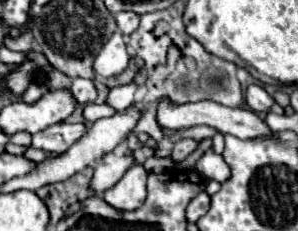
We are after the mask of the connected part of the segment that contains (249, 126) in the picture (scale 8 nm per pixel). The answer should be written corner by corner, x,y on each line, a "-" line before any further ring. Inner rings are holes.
161,99
157,119
165,129
185,129
185,127
193,127
193,125
211,125
211,127
219,129
221,133
229,133
239,139
265,139
265,137
273,135
273,131
267,127
267,123
257,113
243,111
243,109
231,109
231,107
213,103
213,101
173,105
169,99

